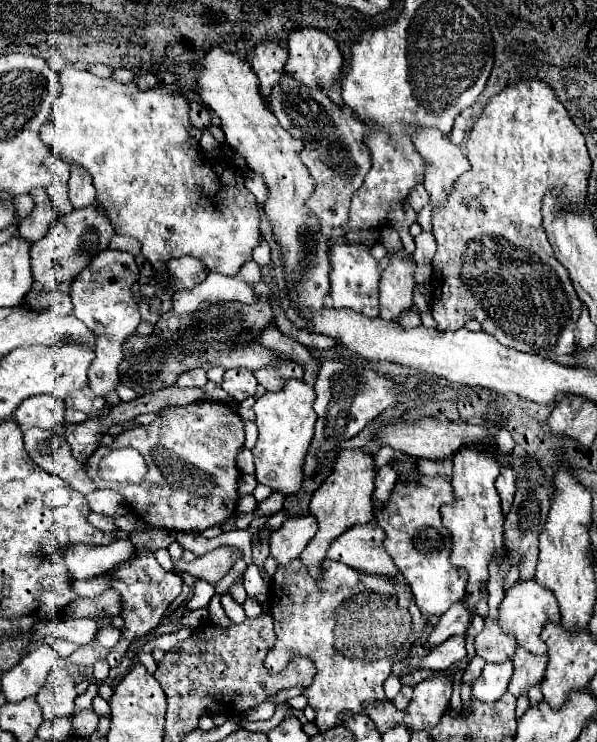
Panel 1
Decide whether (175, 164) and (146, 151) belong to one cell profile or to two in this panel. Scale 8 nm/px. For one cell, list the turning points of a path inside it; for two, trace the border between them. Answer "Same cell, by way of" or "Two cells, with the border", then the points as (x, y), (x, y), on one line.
Same cell, by way of (176, 160), (168, 147)

